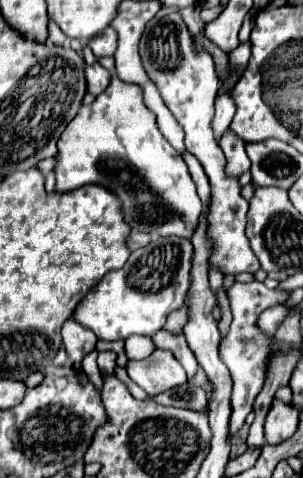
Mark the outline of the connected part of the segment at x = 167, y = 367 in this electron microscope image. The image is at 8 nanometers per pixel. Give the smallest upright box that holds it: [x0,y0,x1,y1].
[127,350,187,396]

